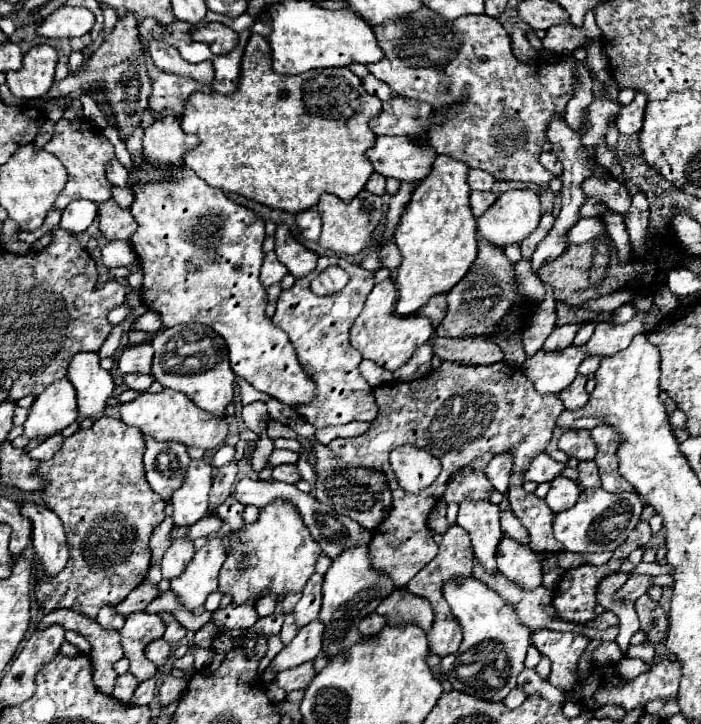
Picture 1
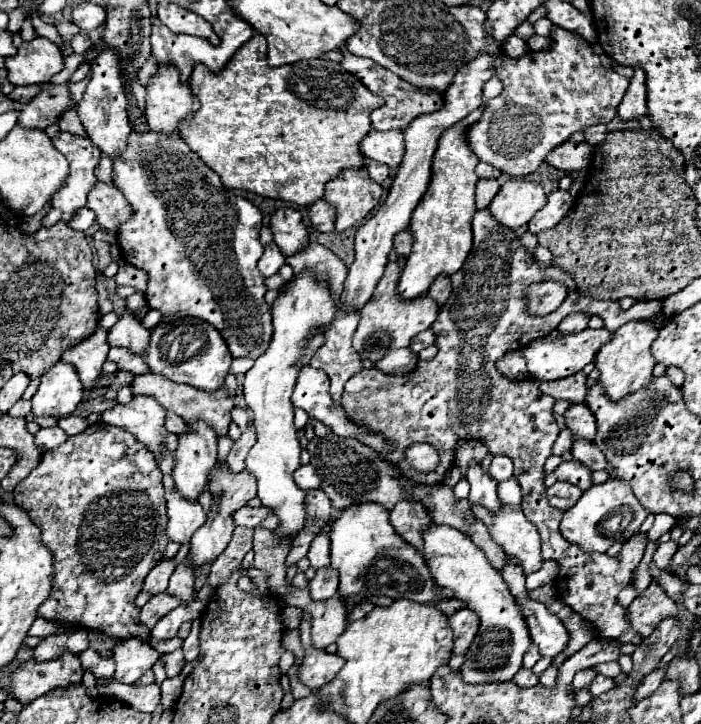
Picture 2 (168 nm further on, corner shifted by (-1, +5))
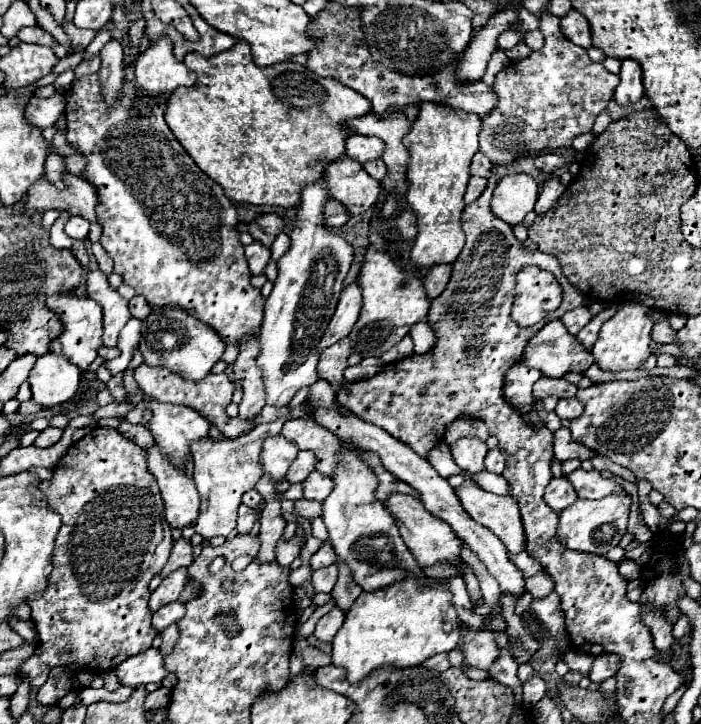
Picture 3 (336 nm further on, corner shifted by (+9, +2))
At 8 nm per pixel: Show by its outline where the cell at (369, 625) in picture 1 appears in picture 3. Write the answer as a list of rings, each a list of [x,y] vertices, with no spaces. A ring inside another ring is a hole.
[[[338,563],[338,569],[340,569],[340,575],[338,575],[338,581],[336,581],[336,587],[332,589],[332,597],[336,601],[336,605],[342,609],[342,611],[350,611],[350,607],[354,605],[354,601],[360,597],[360,587],[356,587],[356,583],[350,579],[348,575],[348,567],[344,567],[344,563]]]

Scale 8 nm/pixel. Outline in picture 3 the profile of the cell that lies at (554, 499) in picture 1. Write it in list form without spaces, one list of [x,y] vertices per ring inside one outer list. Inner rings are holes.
[[[560,477],[560,479],[552,479],[546,487],[544,493],[544,501],[548,503],[548,507],[556,513],[560,513],[562,509],[566,509],[568,505],[572,505],[578,499],[574,487],[568,483],[568,479]]]

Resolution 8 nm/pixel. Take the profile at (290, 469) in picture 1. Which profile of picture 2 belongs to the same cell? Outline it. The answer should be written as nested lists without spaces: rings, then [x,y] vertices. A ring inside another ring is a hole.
[[[300,466],[296,472],[294,472],[294,480],[298,484],[298,488],[302,488],[304,492],[308,490],[318,490],[322,486],[322,478],[318,478],[318,472],[314,466]]]

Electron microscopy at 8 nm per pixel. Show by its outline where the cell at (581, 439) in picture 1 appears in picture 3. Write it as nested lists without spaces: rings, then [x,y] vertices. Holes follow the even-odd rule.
[[[572,397],[572,399],[560,399],[554,411],[556,411],[556,415],[558,415],[560,419],[574,421],[574,419],[578,419],[580,413],[584,411],[584,405],[582,405],[576,397]]]

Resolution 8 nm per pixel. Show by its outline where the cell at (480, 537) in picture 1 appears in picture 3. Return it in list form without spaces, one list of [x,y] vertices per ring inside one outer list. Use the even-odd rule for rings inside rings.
[[[460,439],[456,443],[456,447],[452,447],[452,457],[454,461],[464,469],[464,473],[468,477],[478,475],[480,471],[484,471],[484,457],[488,453],[486,443],[476,441],[476,439]]]

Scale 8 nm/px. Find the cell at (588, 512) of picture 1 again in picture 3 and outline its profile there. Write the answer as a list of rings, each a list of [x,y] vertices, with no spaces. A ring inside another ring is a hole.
[[[616,491],[616,493],[610,493],[610,495],[596,499],[596,501],[576,499],[570,507],[566,507],[560,513],[558,541],[574,551],[606,555],[612,547],[616,547],[620,543],[620,539],[626,533],[630,503],[632,503],[632,497],[626,491]]]

